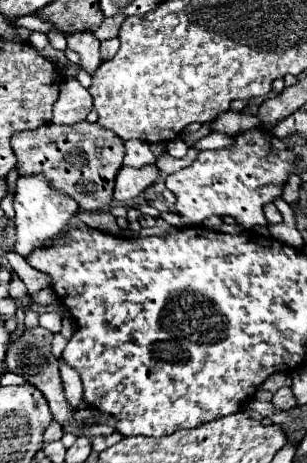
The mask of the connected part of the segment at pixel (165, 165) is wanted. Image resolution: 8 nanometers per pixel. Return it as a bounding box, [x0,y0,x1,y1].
[156,147,200,175]

